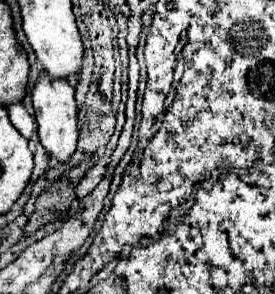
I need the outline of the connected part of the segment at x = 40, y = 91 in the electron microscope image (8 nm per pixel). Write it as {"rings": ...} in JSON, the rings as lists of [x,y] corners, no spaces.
{"rings":[[[45,72],[41,74],[39,82],[33,88],[33,108],[35,108],[35,120],[37,120],[37,134],[41,140],[41,146],[45,148],[47,156],[55,158],[57,162],[67,162],[75,150],[77,150],[77,138],[79,138],[79,126],[77,126],[77,104],[73,98],[73,88],[65,80],[53,80]]]}

